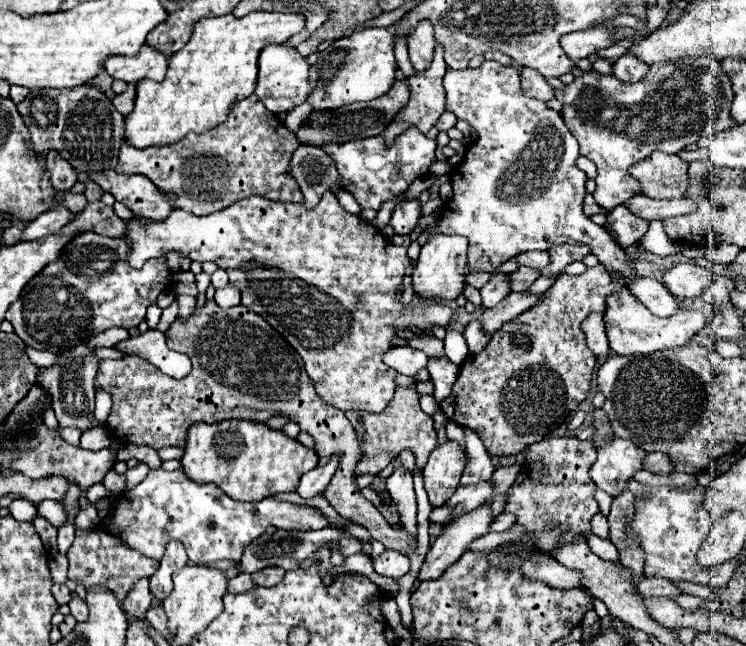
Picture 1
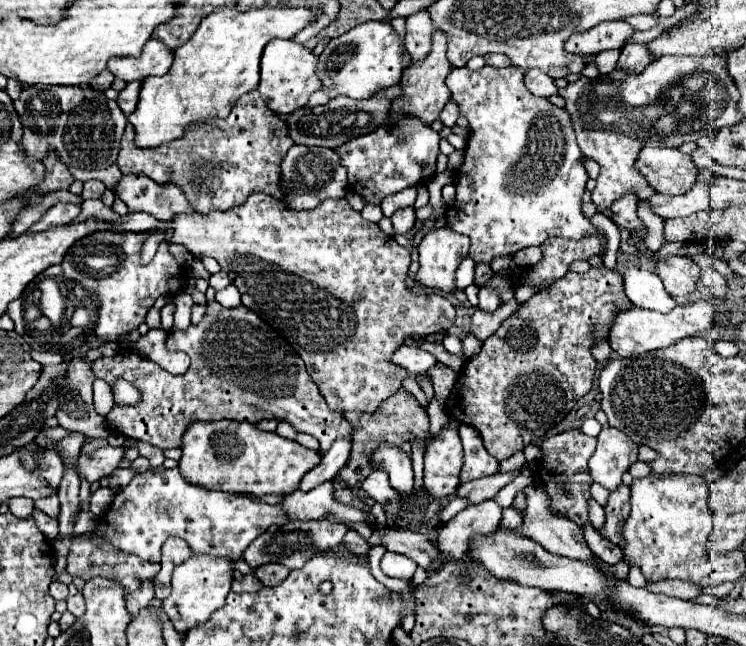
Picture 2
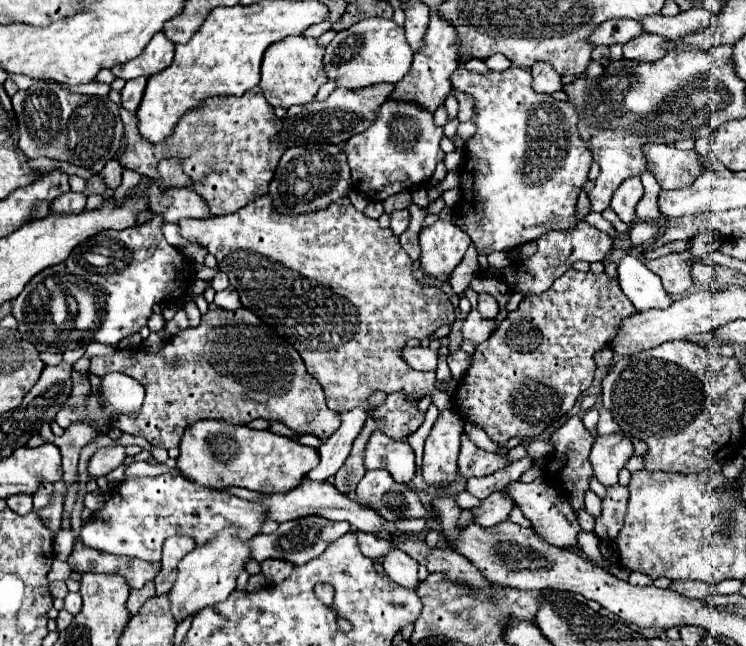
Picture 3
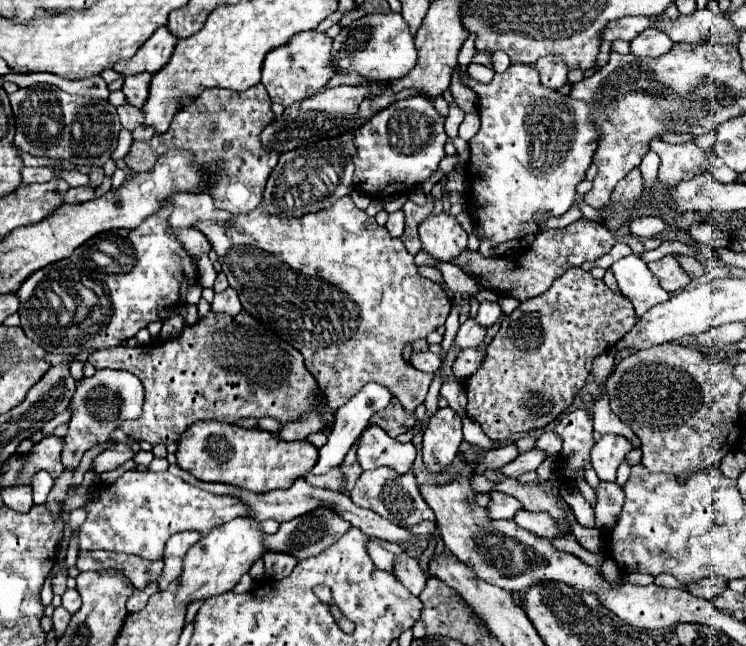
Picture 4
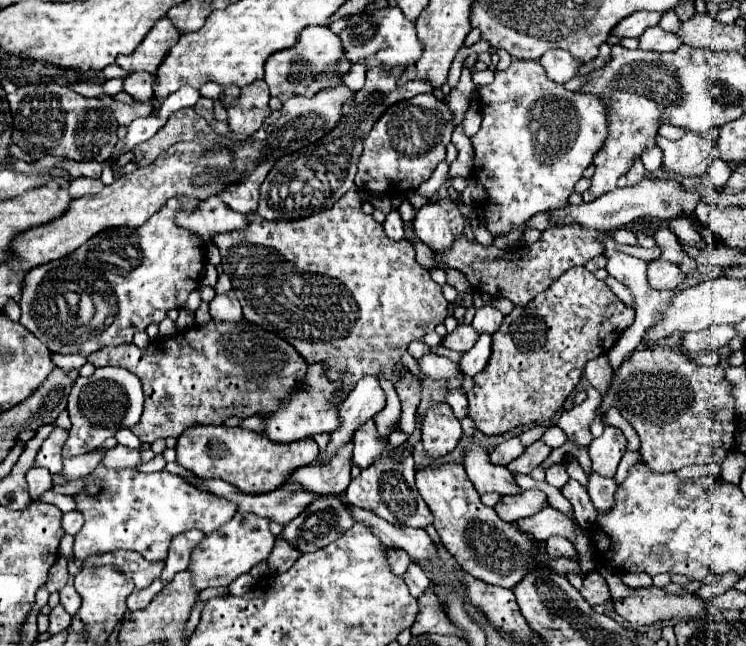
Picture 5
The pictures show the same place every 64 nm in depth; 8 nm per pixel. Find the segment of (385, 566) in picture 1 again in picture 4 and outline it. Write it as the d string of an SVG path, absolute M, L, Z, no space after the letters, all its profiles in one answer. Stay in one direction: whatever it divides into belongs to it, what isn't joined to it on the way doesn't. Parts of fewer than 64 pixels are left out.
M404 556L404 560L400 560L400 568L396 568L394 576L414 594L414 596L420 596L420 592L424 590L426 586L426 574L420 570L418 566L418 560L410 558L410 556Z

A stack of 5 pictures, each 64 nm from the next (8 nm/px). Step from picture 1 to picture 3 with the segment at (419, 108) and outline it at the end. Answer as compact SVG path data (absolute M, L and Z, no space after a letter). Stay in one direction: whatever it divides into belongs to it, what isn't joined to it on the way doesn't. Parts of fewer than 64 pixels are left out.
M438 10L430 12L430 24L424 34L424 46L420 52L414 54L414 62L412 62L408 76L404 76L396 84L390 98L404 100L404 102L410 102L410 100L420 102L420 106L434 112L452 90L450 76L458 68L458 42L460 42L460 38L458 38L456 26L452 26L452 22L446 20Z

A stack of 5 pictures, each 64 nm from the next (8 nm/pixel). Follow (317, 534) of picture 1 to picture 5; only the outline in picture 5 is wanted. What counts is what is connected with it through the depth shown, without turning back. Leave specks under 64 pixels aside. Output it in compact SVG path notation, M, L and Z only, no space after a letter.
M328 494L328 496L318 496L312 504L308 504L304 508L302 514L298 514L290 524L284 526L282 538L288 540L290 544L298 546L300 552L314 552L316 548L324 548L328 546L332 540L340 538L352 524L354 524L354 516L350 506L342 500L340 494Z

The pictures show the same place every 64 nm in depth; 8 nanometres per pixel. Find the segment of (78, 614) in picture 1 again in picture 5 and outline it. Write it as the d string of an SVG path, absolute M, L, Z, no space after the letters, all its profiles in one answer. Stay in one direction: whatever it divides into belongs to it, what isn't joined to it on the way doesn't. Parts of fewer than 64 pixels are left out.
M66 584L66 586L60 590L60 604L62 604L62 608L64 608L70 616L74 616L74 614L78 612L78 608L80 608L80 596L78 596L78 592L76 592L74 586Z

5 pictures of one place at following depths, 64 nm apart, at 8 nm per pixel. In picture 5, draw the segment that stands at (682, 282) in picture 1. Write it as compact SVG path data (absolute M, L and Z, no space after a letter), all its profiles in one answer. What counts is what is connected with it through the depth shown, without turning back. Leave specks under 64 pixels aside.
M652 260L648 268L650 268L648 284L654 290L674 290L684 278L684 274L680 272L680 268L676 264L670 264L664 260Z

